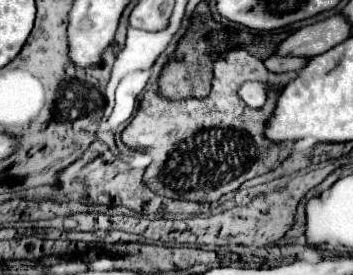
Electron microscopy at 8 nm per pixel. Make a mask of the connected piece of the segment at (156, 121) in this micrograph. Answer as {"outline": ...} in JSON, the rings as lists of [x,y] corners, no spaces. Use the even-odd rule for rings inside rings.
{"outline":[[[240,48],[216,62],[216,78],[208,98],[168,100],[162,98],[156,88],[146,90],[136,116],[122,134],[126,146],[154,158],[154,164],[150,164],[144,174],[146,186],[166,198],[214,202],[220,196],[238,190],[246,180],[276,168],[276,162],[280,166],[292,154],[294,142],[274,144],[264,136],[264,128],[266,120],[274,114],[280,92],[296,76],[296,72],[272,74],[264,68],[262,60]],[[248,80],[264,82],[268,86],[266,108],[252,110],[240,100],[238,88]]]}

